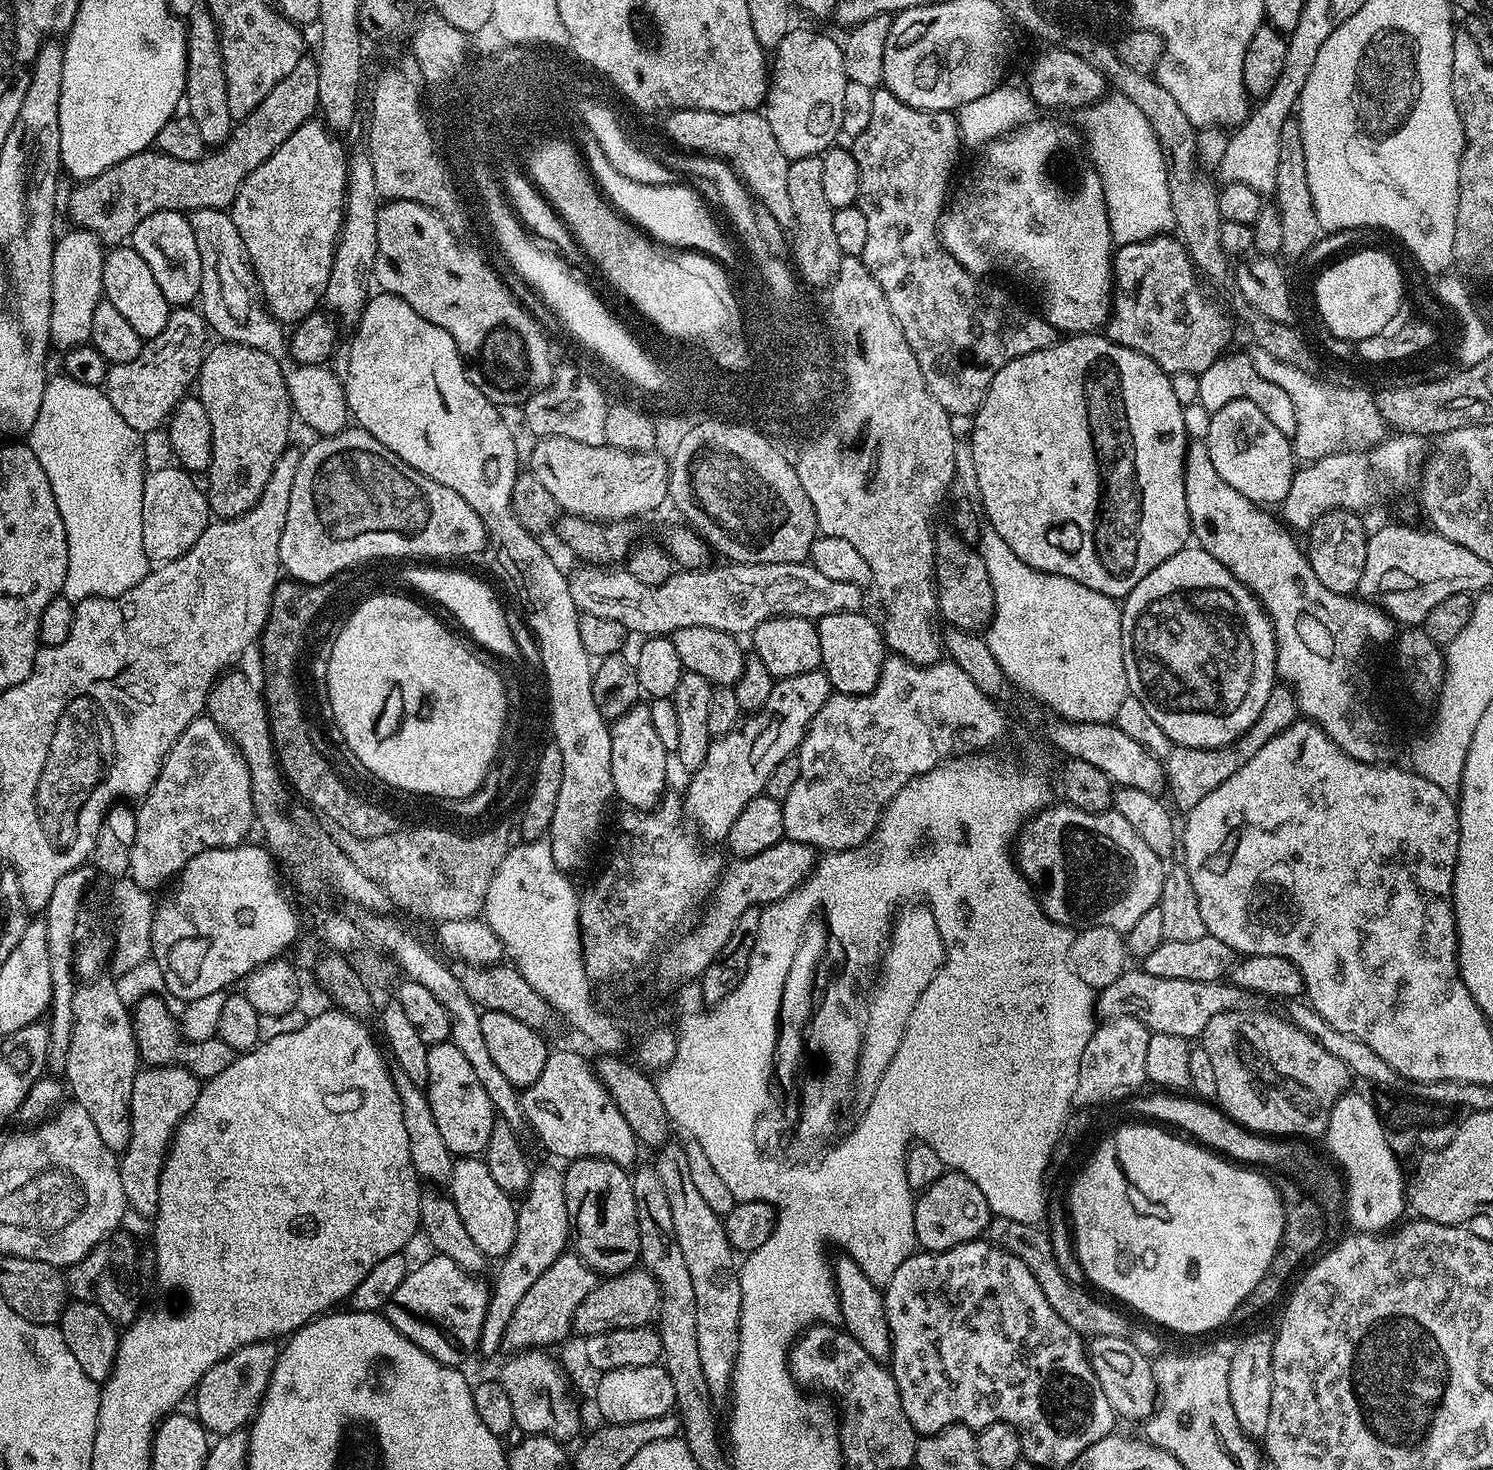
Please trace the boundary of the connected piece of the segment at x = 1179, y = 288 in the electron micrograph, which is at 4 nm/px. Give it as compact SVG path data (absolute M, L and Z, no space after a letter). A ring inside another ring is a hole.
M1156 234L1141 243L1119 245L1112 258L1108 339L1146 354L1146 358L1169 374L1199 374L1214 366L1217 358L1225 355L1232 332L1227 318L1204 297L1196 276L1198 272L1188 257L1188 249L1175 235ZM1159 248L1172 248L1172 256L1144 260L1144 252L1156 252Z

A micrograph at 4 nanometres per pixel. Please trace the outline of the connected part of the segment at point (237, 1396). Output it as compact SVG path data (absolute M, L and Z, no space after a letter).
M275 1343L251 1344L218 1362L219 1367L215 1371L206 1370L194 1393L194 1415L205 1432L219 1438L231 1432L241 1431L251 1421L270 1382L277 1355L278 1348Z

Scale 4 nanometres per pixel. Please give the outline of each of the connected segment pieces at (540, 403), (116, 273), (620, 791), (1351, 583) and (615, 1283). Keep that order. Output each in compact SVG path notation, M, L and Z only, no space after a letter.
M572 364L555 369L551 384L523 405L525 418L537 438L561 436L588 446L604 443L604 423L608 417L610 400L604 397L600 384L579 372Z
M131 246L113 247L104 257L102 282L103 299L113 304L126 318L126 322L130 322L134 330L138 330L140 336L151 338L162 334L167 324L170 305L158 287L150 266L146 266L146 258L142 258L142 254L138 254Z
M641 702L632 707L627 714L622 718L616 720L612 725L612 741L610 742L610 770L612 771L612 777L614 778L614 793L617 797L620 796L628 803L627 807L632 810L651 810L660 803L662 797L665 795L666 789L664 789L664 783L668 780L668 760L670 760L670 753L666 750L666 746L662 746L662 741L658 738L658 733L654 731L654 722L650 722L650 710L648 704Z
M1336 508L1333 512L1324 512L1312 525L1307 533L1306 555L1308 564L1318 574L1318 582L1326 586L1328 592L1335 592L1337 596L1346 596L1355 593L1360 586L1362 570L1366 566L1366 546L1370 535L1369 529L1364 529L1364 524L1359 520L1357 513L1352 510Z
M633 1270L631 1272L623 1272L621 1276L615 1278L604 1278L597 1283L594 1290L590 1290L590 1294L586 1294L586 1298L582 1298L582 1302L578 1302L578 1310L574 1310L574 1318L572 1319L571 1331L577 1332L580 1338L587 1338L589 1336L597 1336L603 1332L609 1332L615 1328L642 1328L651 1325L653 1321L660 1315L660 1287L656 1285L656 1279L651 1274L643 1270Z

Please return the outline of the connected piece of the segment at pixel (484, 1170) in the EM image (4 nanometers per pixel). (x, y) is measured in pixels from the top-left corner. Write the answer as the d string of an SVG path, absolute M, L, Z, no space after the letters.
M460 1158L453 1163L452 1177L446 1185L454 1206L458 1206L458 1215L466 1226L474 1246L484 1253L485 1257L503 1258L514 1246L516 1237L516 1209L513 1197L494 1182L490 1170L480 1158Z

